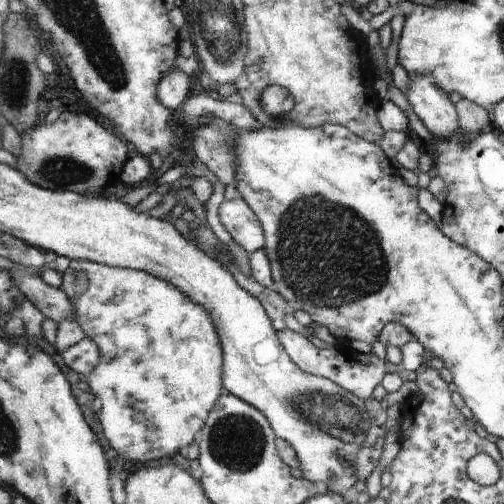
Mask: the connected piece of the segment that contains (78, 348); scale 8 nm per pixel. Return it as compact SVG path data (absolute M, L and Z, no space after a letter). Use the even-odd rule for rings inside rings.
M90 337L84 338L63 354L63 360L70 368L86 376L101 363L101 358L100 345Z

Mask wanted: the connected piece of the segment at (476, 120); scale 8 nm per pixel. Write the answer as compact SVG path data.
M461 99L455 107L458 109L460 130L468 137L495 129L494 124L490 123L490 109L481 107L468 99Z

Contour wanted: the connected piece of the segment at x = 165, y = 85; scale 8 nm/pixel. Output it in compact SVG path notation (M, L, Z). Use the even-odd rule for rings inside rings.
M175 68L169 72L159 86L160 100L175 111L192 96L192 75Z

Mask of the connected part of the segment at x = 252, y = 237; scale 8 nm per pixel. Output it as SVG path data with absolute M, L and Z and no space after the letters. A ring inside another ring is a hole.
M240 196L224 201L220 206L219 216L236 244L242 246L246 252L253 253L266 246L266 234L258 217Z

